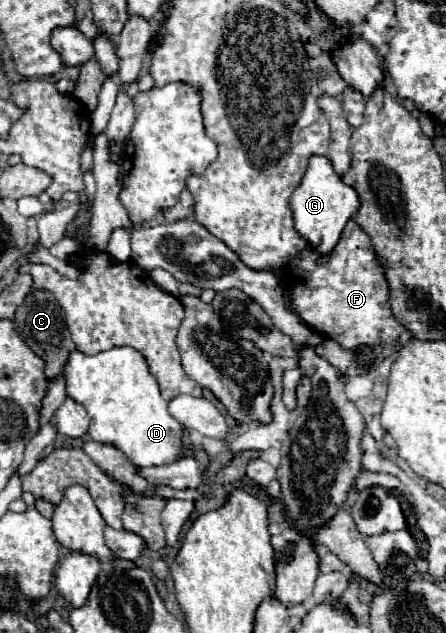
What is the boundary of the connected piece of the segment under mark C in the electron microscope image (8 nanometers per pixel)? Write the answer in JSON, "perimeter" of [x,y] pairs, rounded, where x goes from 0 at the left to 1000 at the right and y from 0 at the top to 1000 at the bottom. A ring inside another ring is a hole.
{"perimeter":[[[103,458],[63,464],[36,490],[36,521],[40,521],[45,534],[72,550],[72,556],[99,569],[99,575],[103,575],[99,585],[103,585],[108,603],[130,597],[139,591],[139,578],[148,575],[148,566],[157,562],[157,556],[170,547],[166,547],[166,540],[157,534],[157,521],[143,509],[143,490],[126,477],[121,464],[103,461]]]}

